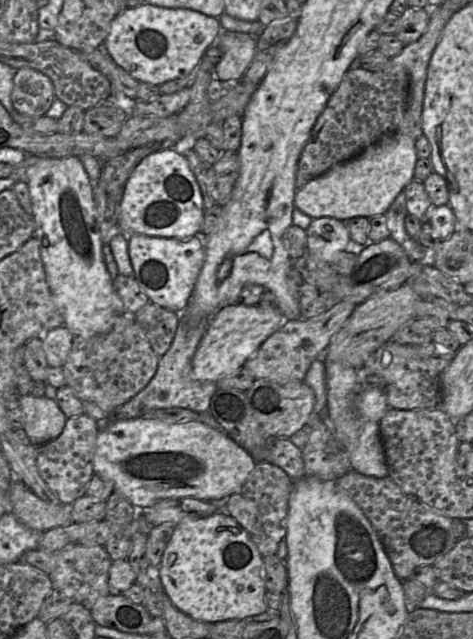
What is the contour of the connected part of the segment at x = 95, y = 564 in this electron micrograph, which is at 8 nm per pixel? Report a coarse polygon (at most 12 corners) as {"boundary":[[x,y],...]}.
{"boundary":[[102,546],[53,553],[53,589],[88,610],[110,594]]}

